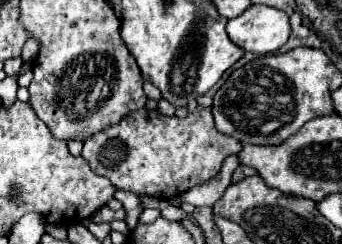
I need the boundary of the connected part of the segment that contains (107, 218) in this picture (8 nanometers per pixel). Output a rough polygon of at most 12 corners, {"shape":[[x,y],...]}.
{"shape":[[102,207],[92,215],[94,223],[110,223],[114,219],[124,219],[124,209],[112,211]]}

